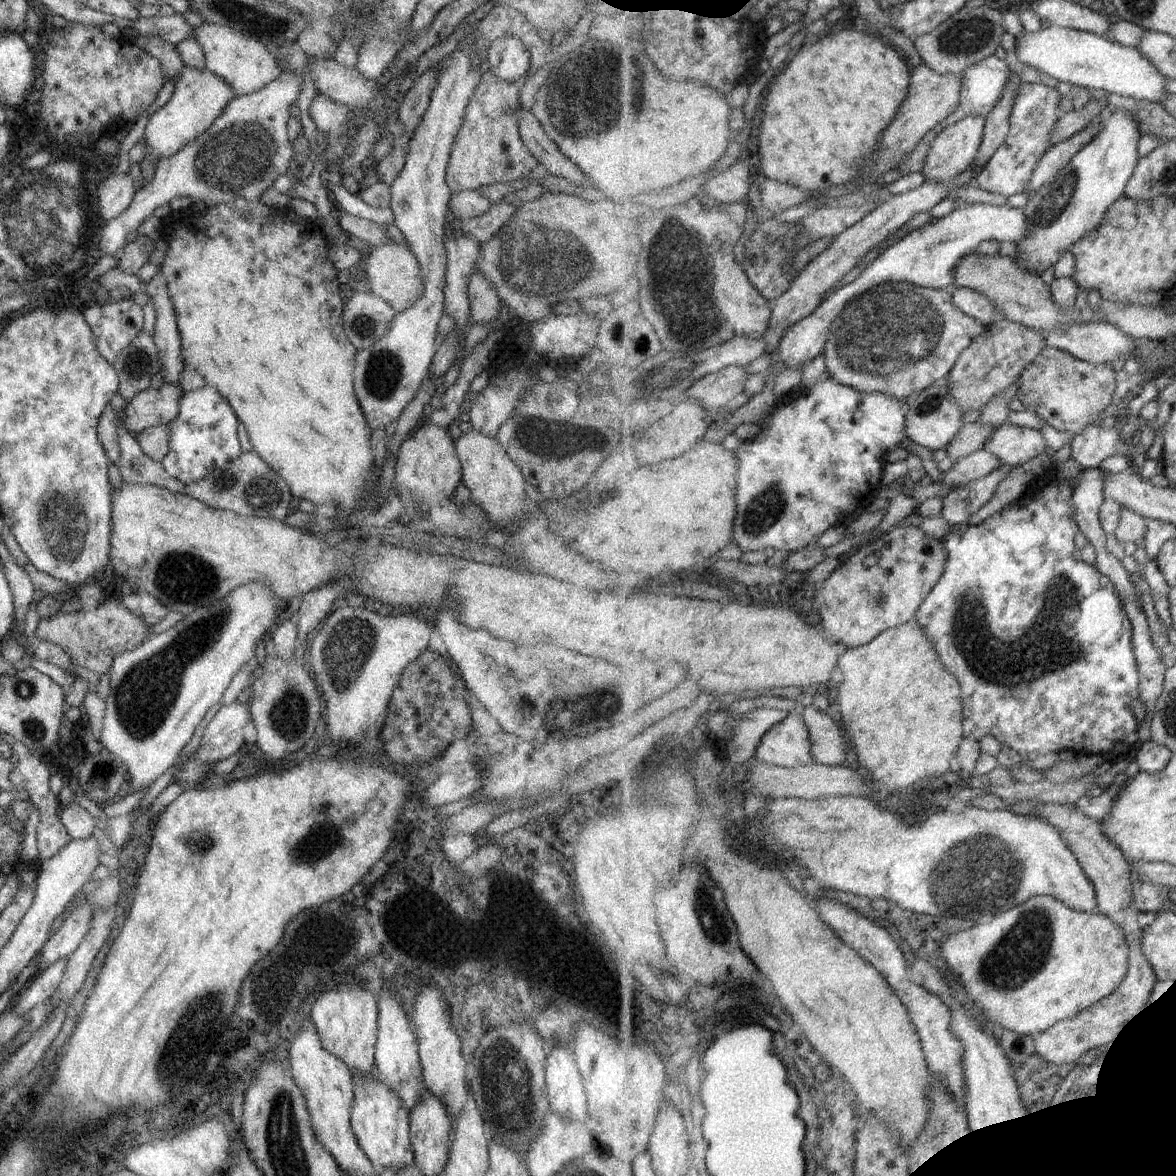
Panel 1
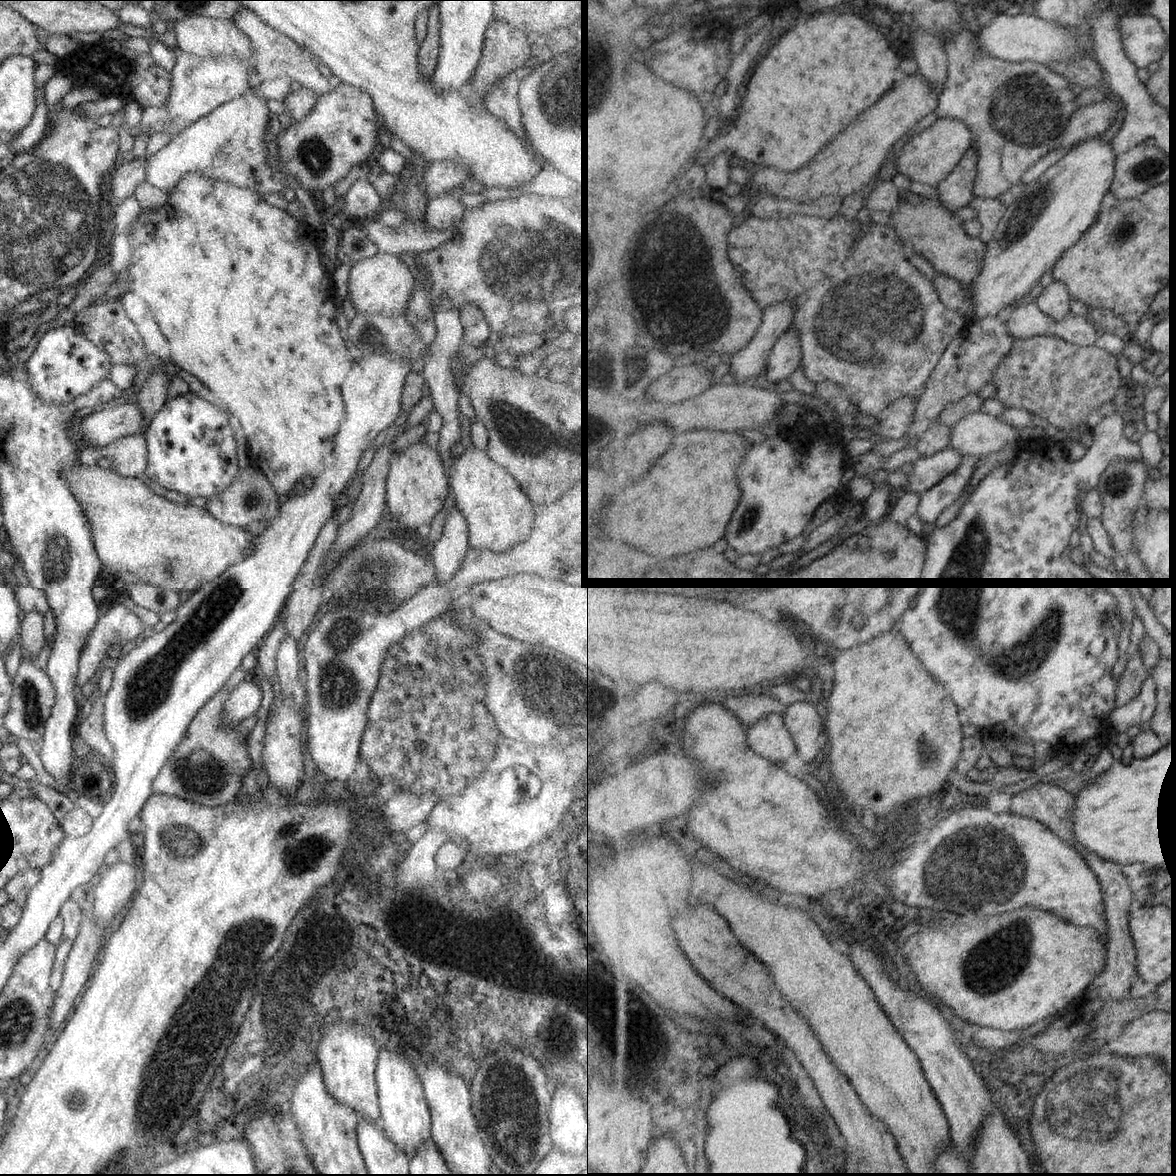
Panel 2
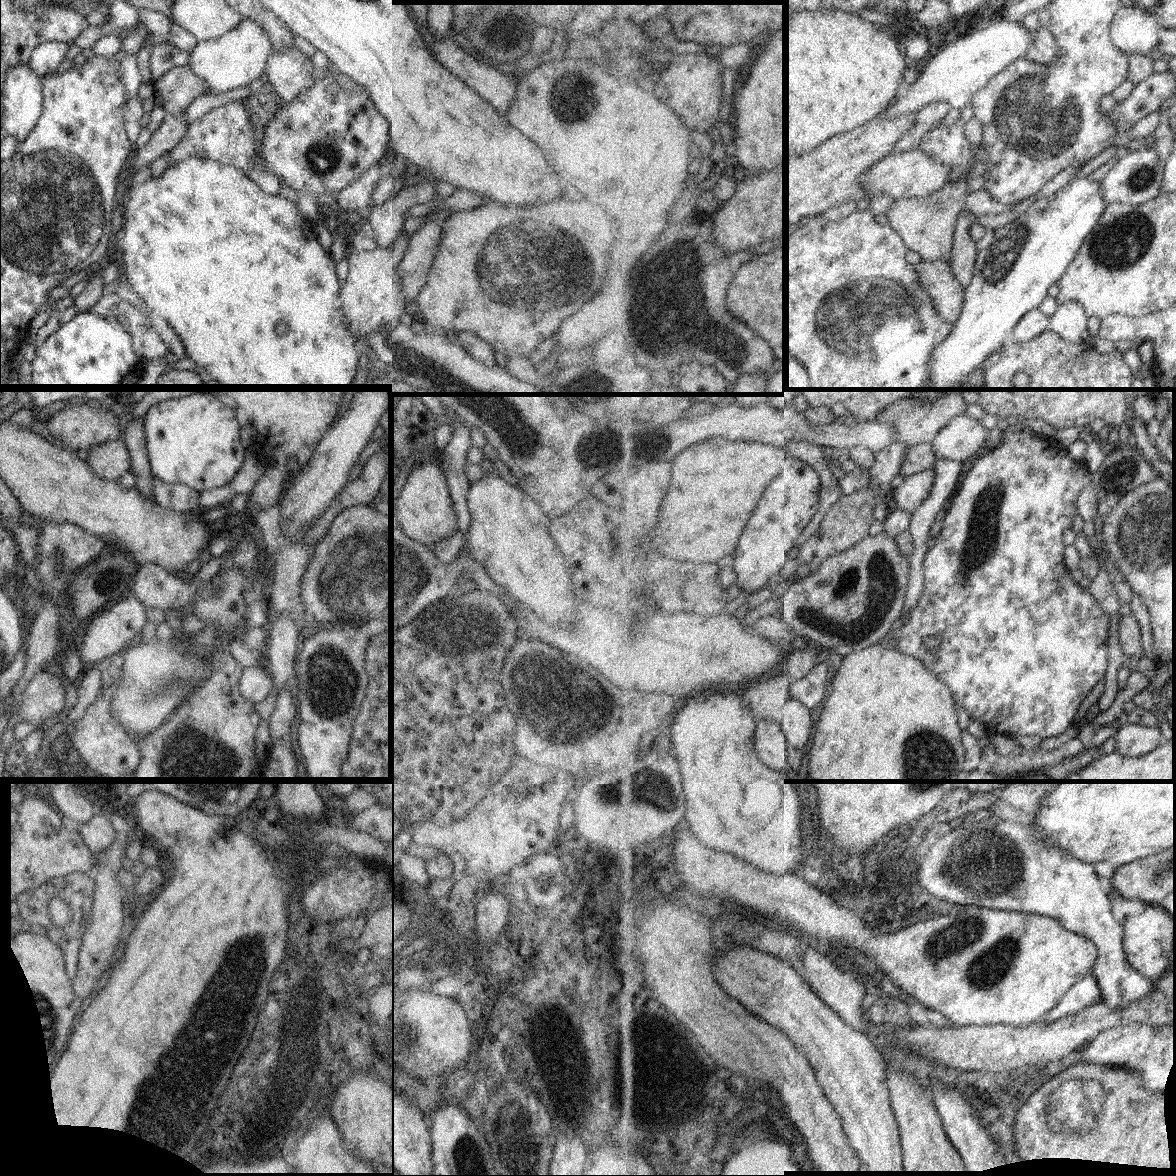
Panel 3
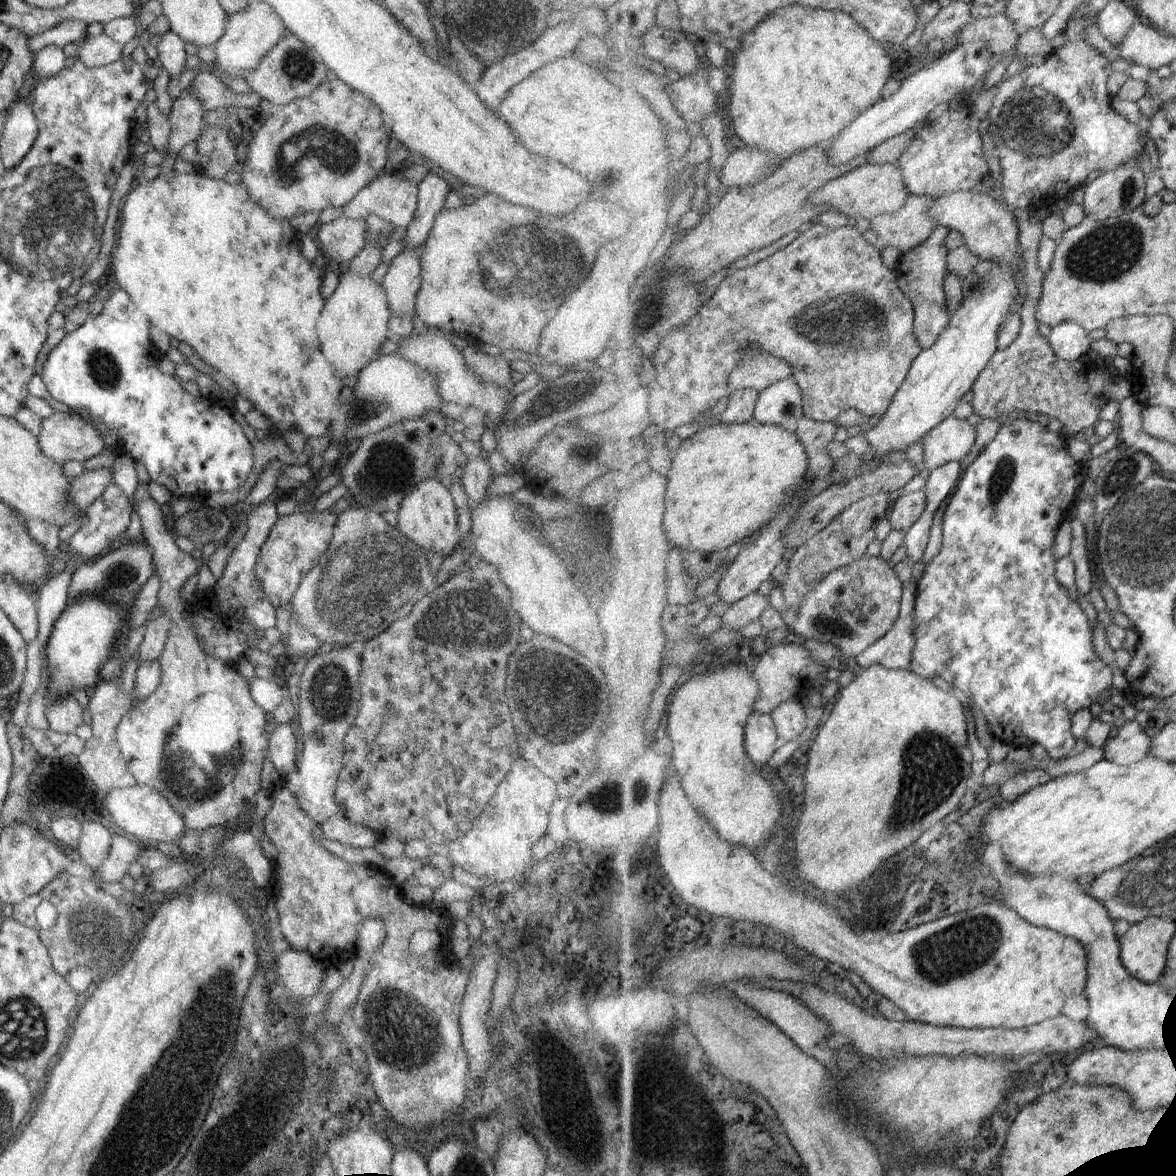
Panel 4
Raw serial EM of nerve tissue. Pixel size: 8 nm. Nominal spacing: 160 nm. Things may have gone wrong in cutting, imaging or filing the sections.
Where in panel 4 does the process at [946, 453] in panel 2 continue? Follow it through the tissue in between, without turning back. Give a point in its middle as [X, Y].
[908, 510]

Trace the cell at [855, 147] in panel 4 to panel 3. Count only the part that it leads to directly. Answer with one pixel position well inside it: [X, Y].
[954, 75]

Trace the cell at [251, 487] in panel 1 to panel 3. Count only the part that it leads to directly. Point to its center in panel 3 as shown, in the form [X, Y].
[288, 560]

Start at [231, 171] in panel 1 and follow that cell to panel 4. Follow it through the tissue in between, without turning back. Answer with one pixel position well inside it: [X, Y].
[213, 154]

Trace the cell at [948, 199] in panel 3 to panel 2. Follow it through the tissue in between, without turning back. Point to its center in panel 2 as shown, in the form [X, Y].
[923, 225]

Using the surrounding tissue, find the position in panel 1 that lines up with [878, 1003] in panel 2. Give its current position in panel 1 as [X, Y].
[883, 1007]

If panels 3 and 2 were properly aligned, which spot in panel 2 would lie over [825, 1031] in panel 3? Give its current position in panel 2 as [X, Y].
[823, 1032]

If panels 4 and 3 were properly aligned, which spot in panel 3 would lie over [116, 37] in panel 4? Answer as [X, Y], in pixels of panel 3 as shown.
[117, 28]

